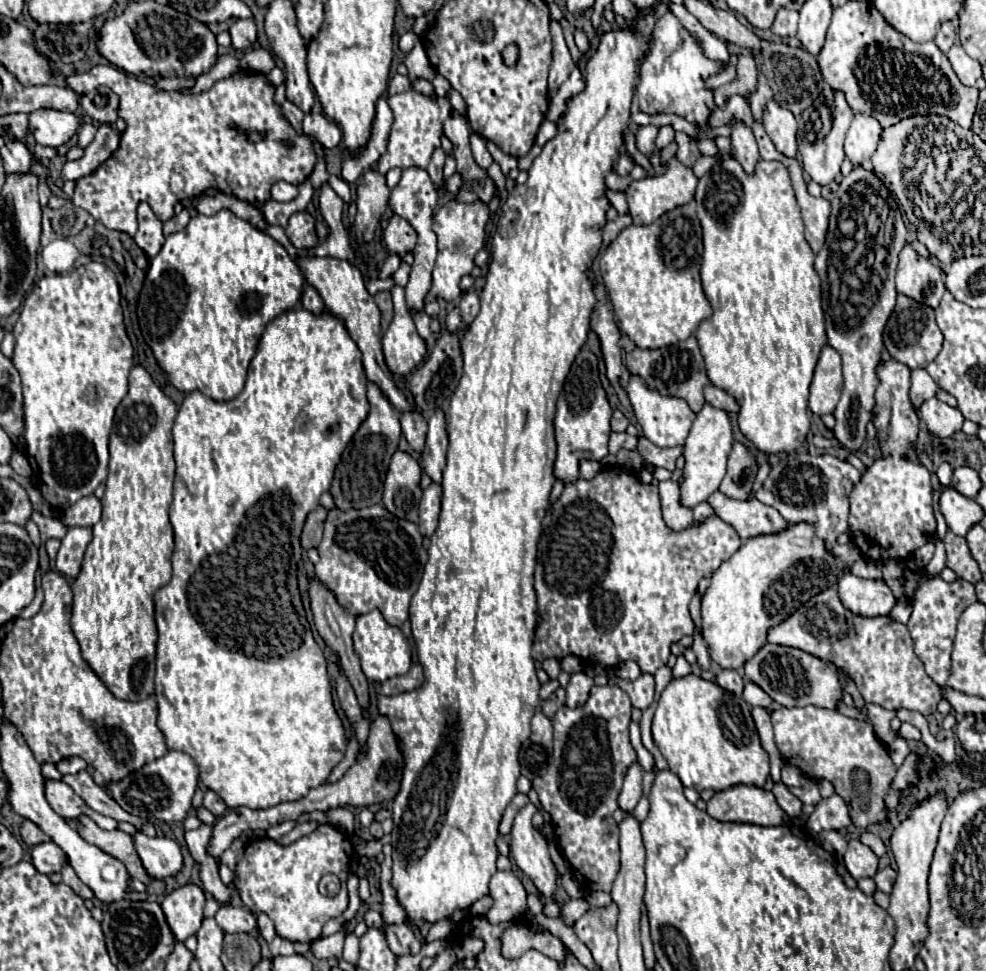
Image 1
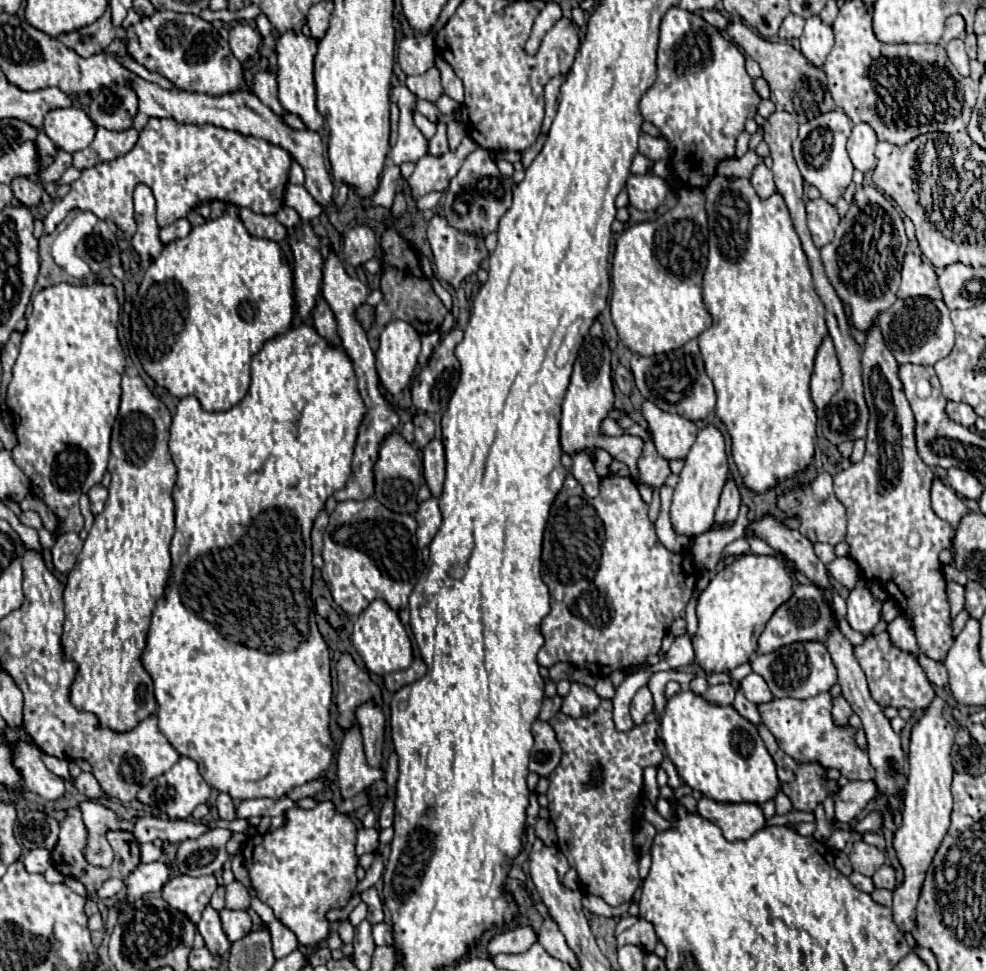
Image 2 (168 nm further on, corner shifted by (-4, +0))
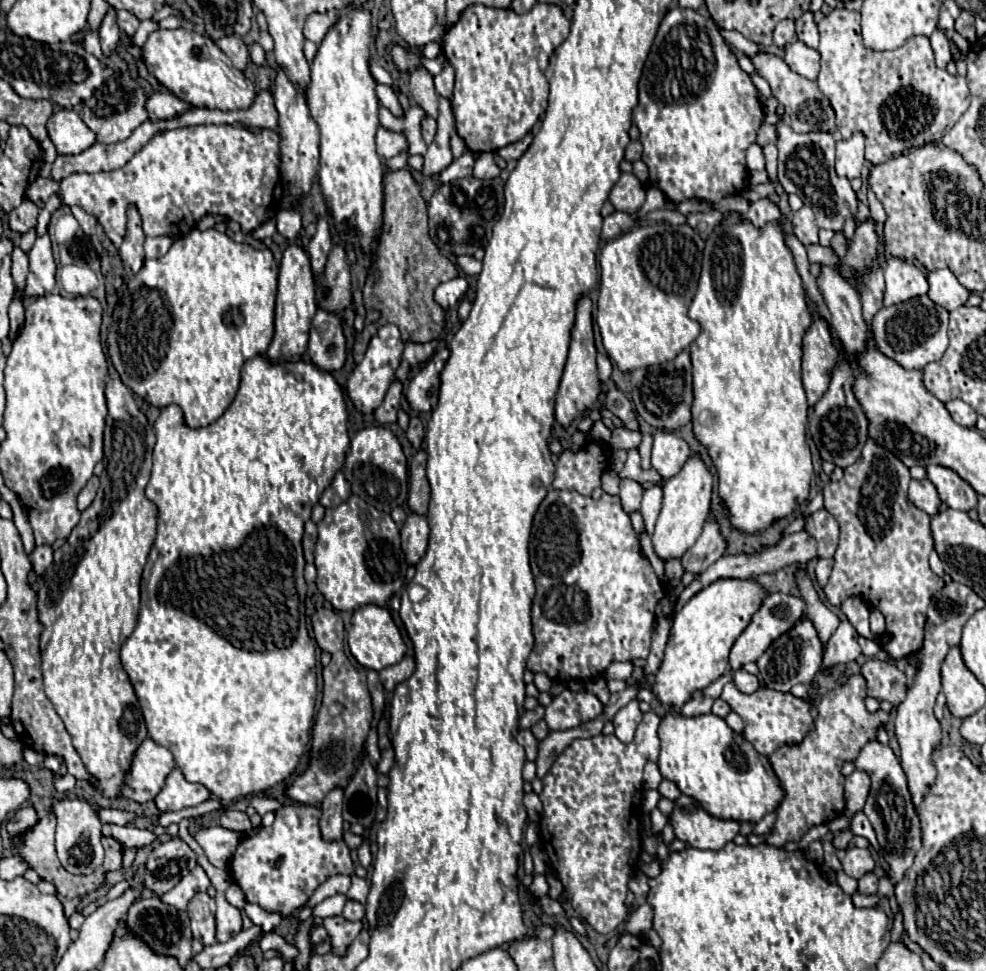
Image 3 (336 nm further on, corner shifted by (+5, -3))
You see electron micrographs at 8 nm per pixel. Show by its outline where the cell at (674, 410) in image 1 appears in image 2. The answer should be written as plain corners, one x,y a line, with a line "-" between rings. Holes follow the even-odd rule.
649,401
643,403
641,413
649,423
657,453
667,461
685,459
697,437
695,423
681,415
669,415

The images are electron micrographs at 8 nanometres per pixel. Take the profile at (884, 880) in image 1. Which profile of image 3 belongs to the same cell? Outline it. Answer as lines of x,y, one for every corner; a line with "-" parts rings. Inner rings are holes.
874,872
864,874
864,878
858,880
858,892
860,894
876,894
878,892
878,876

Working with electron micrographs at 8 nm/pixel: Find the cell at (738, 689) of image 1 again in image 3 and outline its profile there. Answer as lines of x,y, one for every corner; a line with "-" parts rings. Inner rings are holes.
694,696
680,708
680,714
684,714
684,716
708,714
712,710
712,702
714,702
714,698
710,698
710,696

